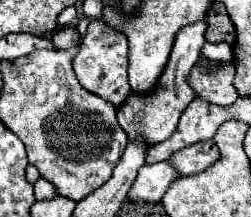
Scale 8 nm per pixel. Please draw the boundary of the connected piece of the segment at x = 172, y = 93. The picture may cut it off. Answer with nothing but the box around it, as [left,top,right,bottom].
[117,19,205,147]

